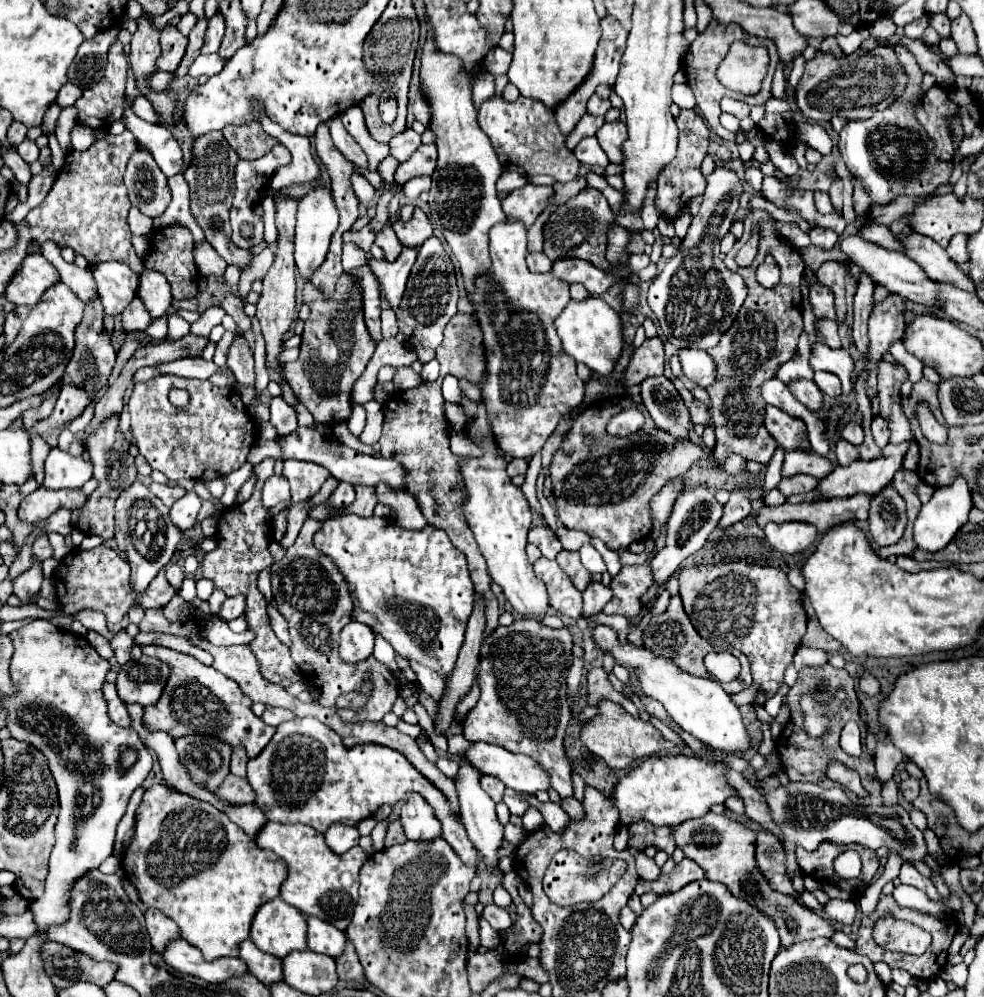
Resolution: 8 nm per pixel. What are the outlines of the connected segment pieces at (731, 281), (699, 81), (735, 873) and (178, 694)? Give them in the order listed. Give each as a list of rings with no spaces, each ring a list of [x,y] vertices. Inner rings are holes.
[[[718,166],[708,178],[704,202],[692,216],[688,234],[678,254],[662,268],[648,288],[648,306],[654,312],[666,340],[676,348],[708,350],[732,326],[748,290],[738,272],[728,270],[720,258],[720,242],[728,234],[732,220],[740,210],[744,182],[728,166]]]
[[[710,22],[708,28],[706,28],[704,32],[700,32],[698,38],[690,44],[690,48],[688,48],[686,56],[684,56],[684,72],[686,72],[686,78],[688,78],[688,86],[692,88],[692,92],[694,92],[694,96],[696,96],[696,108],[698,108],[698,112],[706,118],[706,124],[708,124],[708,128],[710,128],[712,132],[716,132],[720,138],[732,140],[732,142],[736,140],[736,134],[734,134],[734,132],[728,132],[726,128],[722,128],[722,124],[720,124],[720,120],[718,120],[718,118],[720,118],[720,100],[722,100],[724,96],[728,96],[730,92],[718,82],[718,78],[716,78],[716,68],[720,66],[720,62],[722,62],[724,56],[728,54],[730,44],[736,42],[736,40],[746,42],[746,44],[750,44],[750,46],[766,46],[766,48],[768,48],[768,54],[770,54],[770,74],[768,74],[768,78],[774,78],[774,70],[776,70],[776,64],[778,64],[778,54],[776,54],[774,42],[748,36],[738,24],[722,26],[720,22]]]
[[[708,812],[704,818],[688,820],[674,826],[672,834],[674,834],[676,846],[684,850],[686,858],[694,860],[704,870],[704,876],[708,880],[724,884],[734,896],[750,902],[754,908],[762,910],[766,916],[774,920],[782,940],[782,948],[794,942],[804,942],[818,936],[832,938],[832,934],[836,932],[836,928],[826,918],[808,910],[794,896],[780,894],[774,888],[770,888],[768,880],[762,876],[756,864],[756,832],[744,828],[740,822],[734,822],[728,816],[716,816]]]
[[[142,646],[142,652],[146,656],[156,656],[172,668],[172,684],[166,684],[158,704],[144,708],[144,722],[150,726],[150,730],[162,730],[172,738],[186,734],[210,734],[222,738],[222,742],[230,744],[232,748],[246,748],[248,758],[256,758],[270,742],[276,728],[254,716],[250,710],[250,698],[246,698],[234,680],[216,672],[212,666],[204,666],[196,658],[170,648]]]

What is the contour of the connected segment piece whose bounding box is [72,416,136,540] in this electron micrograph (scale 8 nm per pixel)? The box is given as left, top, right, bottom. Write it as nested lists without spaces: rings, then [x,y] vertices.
[[[110,416],[108,420],[104,420],[84,440],[84,448],[90,454],[90,460],[94,464],[94,478],[100,482],[100,486],[90,494],[90,500],[82,508],[72,512],[72,526],[78,526],[84,534],[86,532],[98,534],[104,540],[112,540],[114,538],[114,502],[122,494],[122,490],[126,490],[136,480],[134,456],[128,452],[130,442],[126,440],[126,436],[120,430],[120,418]]]

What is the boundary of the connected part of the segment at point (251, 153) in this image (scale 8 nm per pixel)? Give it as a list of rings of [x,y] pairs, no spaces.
[[[259,122],[246,125],[228,125],[222,130],[230,148],[246,160],[256,160],[264,156],[270,148],[278,144],[276,138],[268,136]]]

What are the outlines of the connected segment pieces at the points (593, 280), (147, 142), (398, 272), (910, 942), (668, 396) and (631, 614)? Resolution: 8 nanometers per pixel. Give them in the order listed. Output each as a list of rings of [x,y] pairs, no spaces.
[[[566,258],[558,260],[552,266],[552,276],[564,280],[566,284],[582,284],[590,294],[604,294],[612,284],[622,282],[616,274],[608,276],[608,272],[598,270],[594,264],[578,258]]]
[[[126,102],[122,122],[136,136],[138,144],[142,144],[150,150],[156,164],[160,166],[160,170],[168,178],[182,172],[182,164],[184,164],[182,162],[182,150],[180,150],[180,144],[176,142],[176,138],[170,134],[170,130],[166,130],[164,126],[158,126],[158,124],[142,122],[142,118],[138,118],[134,114],[134,110],[128,102]]]
[[[404,248],[402,254],[394,262],[378,262],[375,258],[371,259],[372,269],[380,278],[386,300],[390,302],[390,306],[394,310],[398,308],[398,304],[402,300],[406,280],[408,280],[408,274],[410,274],[410,268],[412,268],[416,256],[418,256],[416,248]]]
[[[878,920],[874,928],[874,940],[886,950],[898,950],[914,956],[924,954],[930,946],[930,934],[904,920]]]
[[[646,378],[640,388],[644,406],[648,408],[656,426],[660,430],[666,430],[674,440],[686,442],[692,420],[674,384],[670,380]]]
[[[650,562],[640,566],[622,566],[622,570],[612,578],[610,588],[614,592],[612,604],[616,604],[616,612],[626,616],[628,620],[640,618],[642,602],[640,598],[652,586]]]

